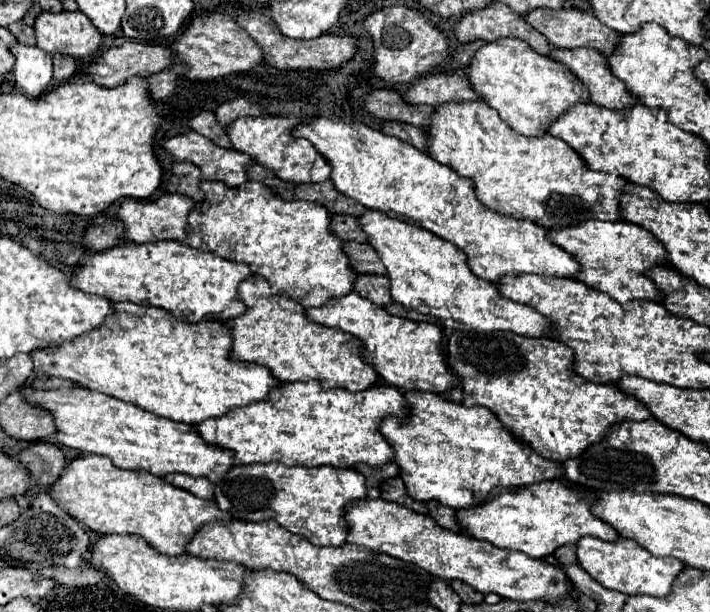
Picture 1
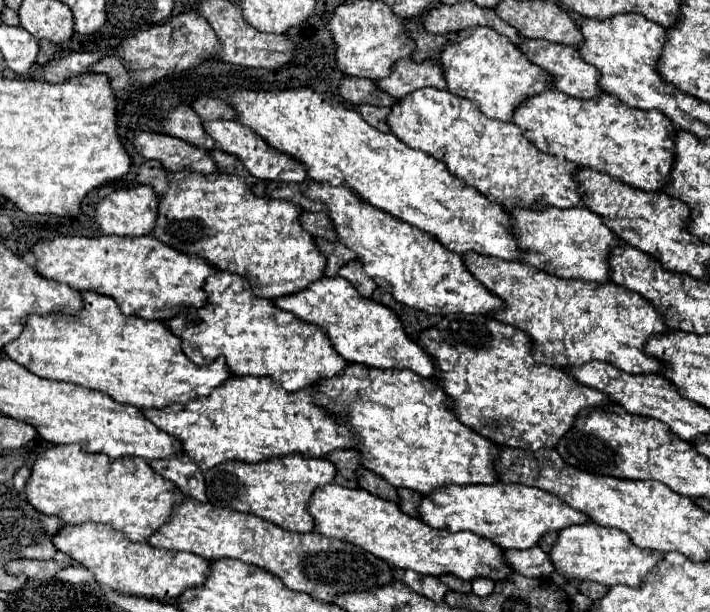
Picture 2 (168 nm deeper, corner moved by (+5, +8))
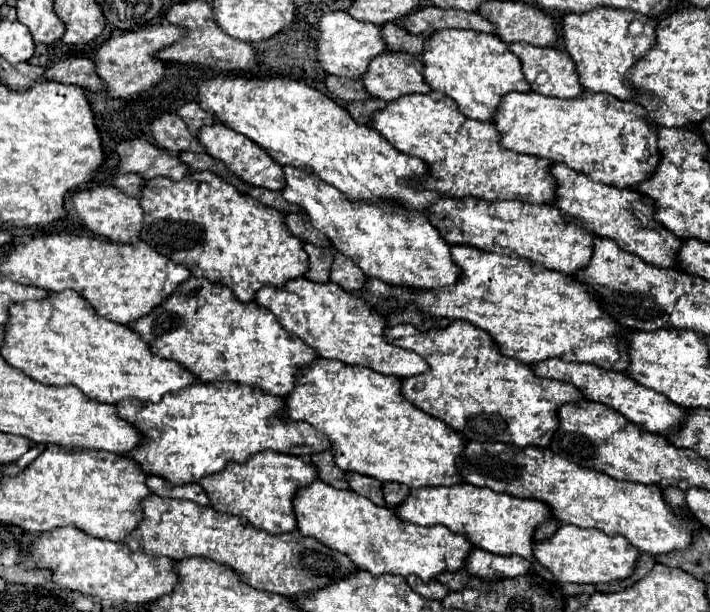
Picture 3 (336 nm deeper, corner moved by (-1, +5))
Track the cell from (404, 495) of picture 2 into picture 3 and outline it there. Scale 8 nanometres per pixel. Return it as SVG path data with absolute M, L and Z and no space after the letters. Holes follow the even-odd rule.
M384 484L382 492L388 508L398 508L410 496L408 486L400 486L400 484Z

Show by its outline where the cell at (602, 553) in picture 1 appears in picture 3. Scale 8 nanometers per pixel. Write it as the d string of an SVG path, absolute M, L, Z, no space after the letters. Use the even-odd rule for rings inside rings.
M560 524L552 538L534 544L534 556L554 574L558 582L598 584L630 578L638 566L640 550L620 534L608 536L596 528L576 528L572 524Z

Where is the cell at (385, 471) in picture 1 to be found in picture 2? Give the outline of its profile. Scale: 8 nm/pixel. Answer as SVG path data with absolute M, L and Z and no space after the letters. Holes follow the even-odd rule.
M344 449L344 451L332 451L326 455L328 461L334 463L336 467L336 483L342 487L358 487L354 471L360 465L360 453L354 449Z

